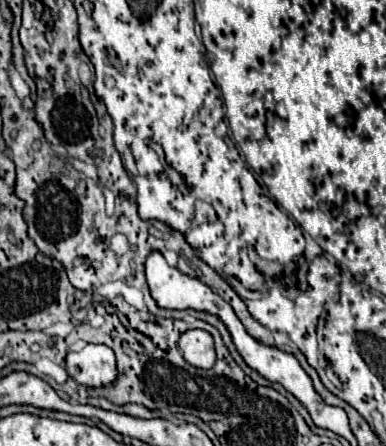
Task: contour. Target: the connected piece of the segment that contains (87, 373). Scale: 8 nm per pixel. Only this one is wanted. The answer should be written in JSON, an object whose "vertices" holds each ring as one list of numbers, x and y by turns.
{"vertices":[[86,344,78,352,68,352,66,370,82,386,104,386,104,384,110,384,116,378,114,352,112,352,112,348,108,348,104,344]]}

